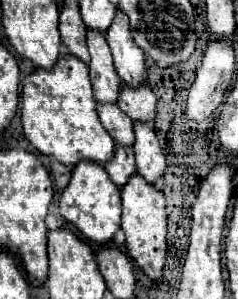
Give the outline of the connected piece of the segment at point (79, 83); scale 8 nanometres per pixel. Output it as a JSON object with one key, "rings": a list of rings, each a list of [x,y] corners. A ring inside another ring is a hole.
{"rings":[[[73,54],[59,56],[51,70],[35,68],[23,78],[21,122],[27,140],[39,152],[57,158],[65,166],[77,164],[81,160],[105,164],[113,156],[115,142],[99,122],[95,98],[91,92],[89,68]]]}

